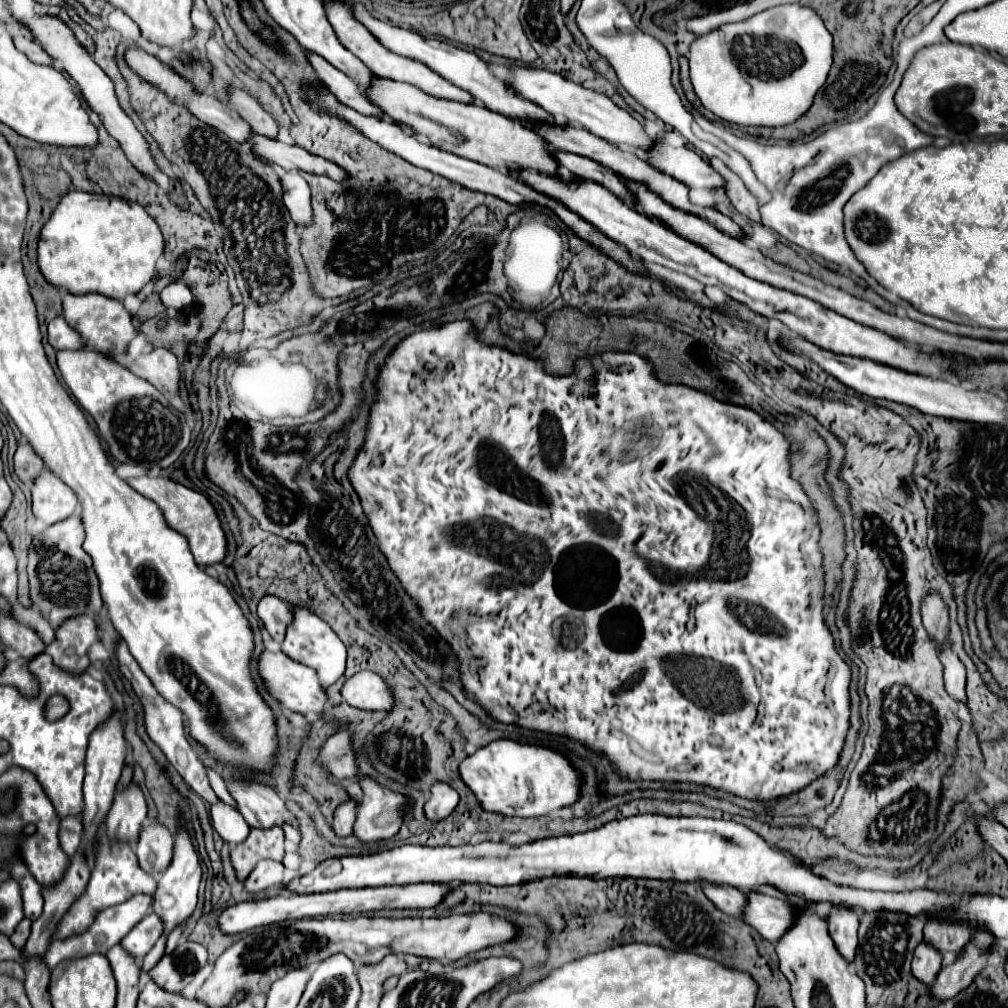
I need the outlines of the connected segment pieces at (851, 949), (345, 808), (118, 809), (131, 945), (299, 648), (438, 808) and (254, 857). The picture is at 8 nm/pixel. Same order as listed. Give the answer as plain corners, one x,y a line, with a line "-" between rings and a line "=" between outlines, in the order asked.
843,904
831,906
827,914
827,924
829,924
829,934
839,952
843,954
843,958
847,958
847,962
853,962
857,950
859,910
853,910
=
347,798
337,806
337,810
333,812
333,829
337,836
345,838
353,833
356,812
357,802
353,798
=
131,782
125,790
115,792
111,810
107,814
109,838
127,842
137,840
145,818
147,818
145,794
135,782
=
151,912
121,940
121,944
125,946
125,950
129,950
129,954
141,960
153,948
153,944
159,940
161,934
163,920
=
295,606
295,618
293,618
291,626
287,628
287,636
281,644
281,650
289,658
317,670
321,682
325,682
325,688
329,688
345,672
347,654
345,654
343,642
339,642
339,636
335,636
335,632
327,626
327,622
323,622
319,616
311,614
307,608
297,608
=
435,782
431,786
431,798
425,804
425,814
431,822
439,822
453,812
457,802
459,802
459,794
457,790
451,788
451,784
=
251,830
249,838
231,850
231,862
237,870
237,878
245,880
255,864
263,858
283,860
283,830

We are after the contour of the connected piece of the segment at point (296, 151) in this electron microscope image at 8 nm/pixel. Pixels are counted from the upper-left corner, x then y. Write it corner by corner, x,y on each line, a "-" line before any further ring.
257,134
255,136
255,154
259,154
261,158
267,158
269,162
277,164
283,170
293,170
293,172
303,170
303,172
311,172
311,174
325,174
331,180
341,182
341,184
349,180
349,174
335,162
309,154
301,146
283,144
281,140
263,138

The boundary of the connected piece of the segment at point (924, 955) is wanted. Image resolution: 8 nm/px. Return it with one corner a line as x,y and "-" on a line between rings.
921,942
917,948
915,948
915,956
913,956
913,974
921,980
921,982
927,982
931,984
939,970
941,970
941,964
943,964
943,954
939,950
935,950
933,946

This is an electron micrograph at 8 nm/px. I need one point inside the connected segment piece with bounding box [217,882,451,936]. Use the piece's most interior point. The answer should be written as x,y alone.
241,917

